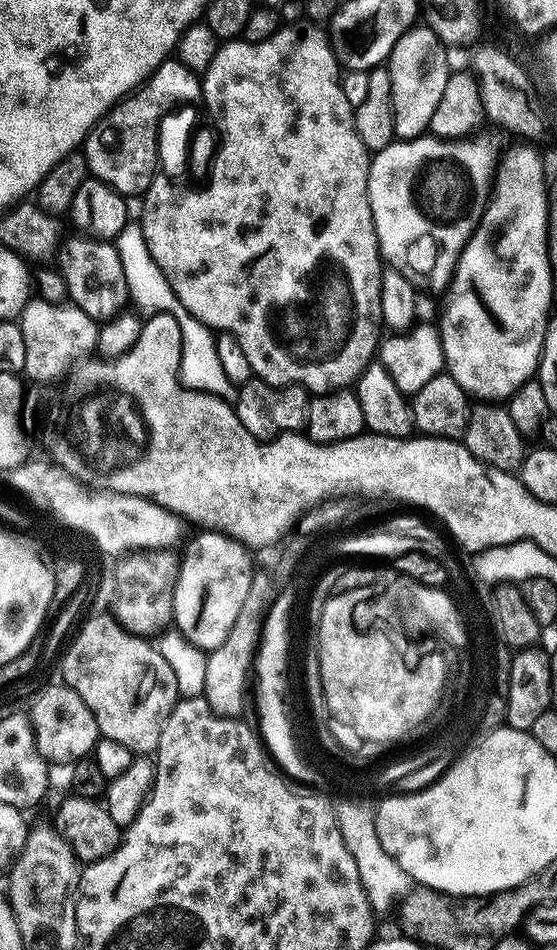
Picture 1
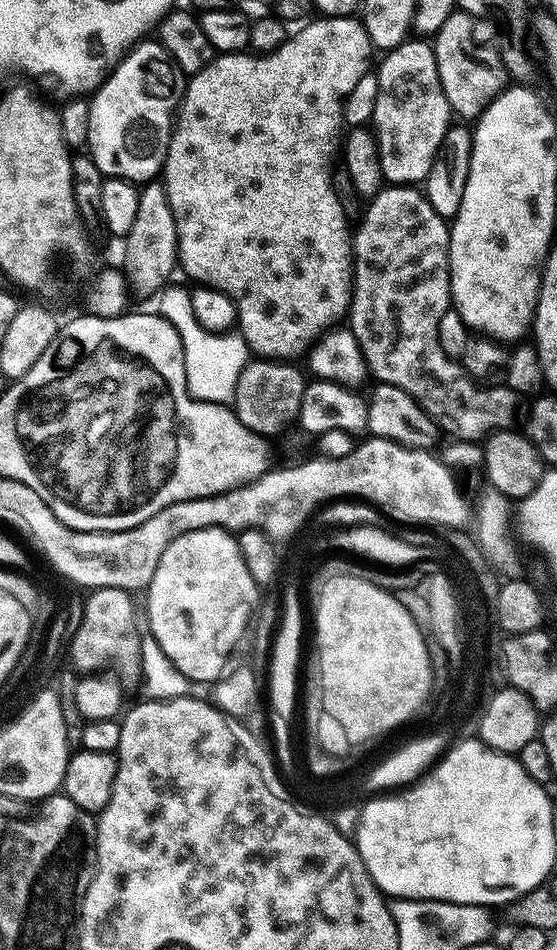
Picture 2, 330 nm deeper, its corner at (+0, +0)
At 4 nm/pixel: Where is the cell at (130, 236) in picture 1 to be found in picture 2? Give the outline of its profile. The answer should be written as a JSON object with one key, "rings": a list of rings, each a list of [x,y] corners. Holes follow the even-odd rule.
{"rings":[[[187,287],[167,288],[159,293],[161,296],[158,312],[172,323],[174,330],[178,330],[180,335],[184,351],[184,377],[188,383],[189,394],[195,400],[231,405],[234,390],[238,386],[238,374],[242,374],[250,359],[248,343],[243,336],[232,330],[209,332],[207,328],[202,327],[194,314],[191,291]]]}

